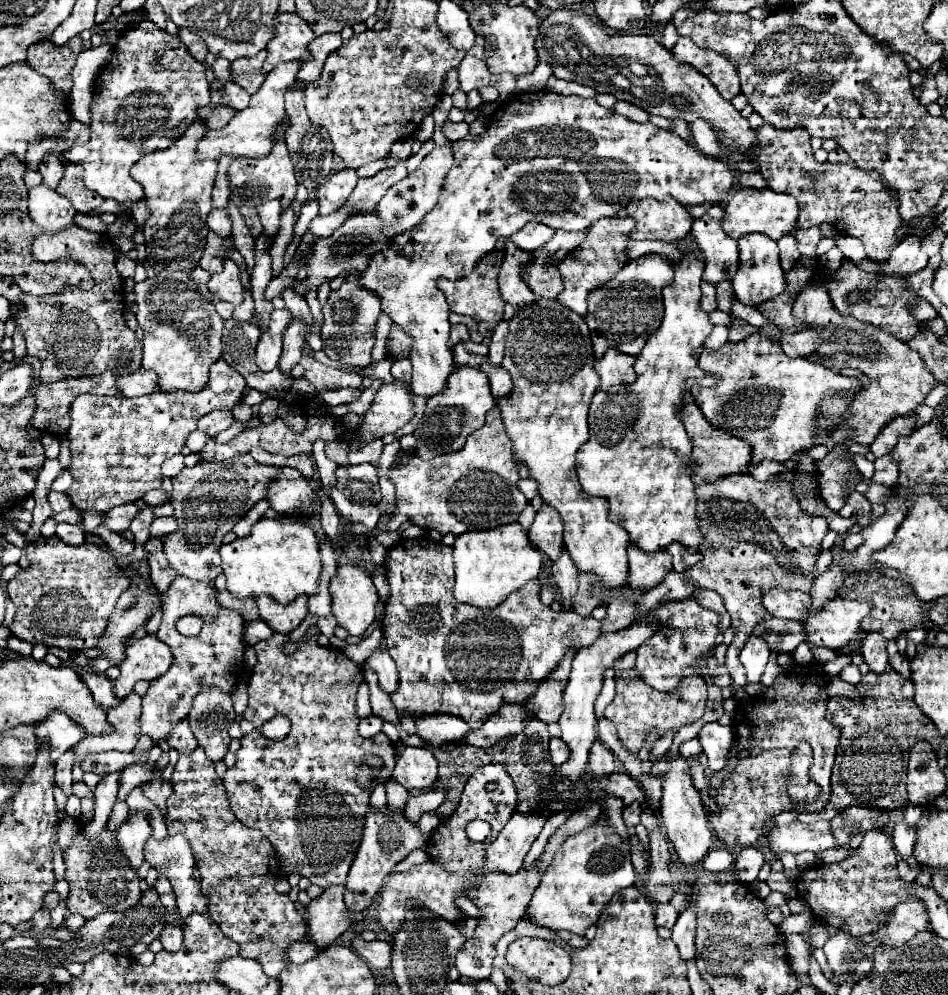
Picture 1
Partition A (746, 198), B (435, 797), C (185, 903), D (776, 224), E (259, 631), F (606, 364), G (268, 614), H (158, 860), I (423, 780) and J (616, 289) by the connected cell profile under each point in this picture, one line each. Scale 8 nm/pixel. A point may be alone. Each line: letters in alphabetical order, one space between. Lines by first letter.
A D
B
C H
E
F
G
I
J

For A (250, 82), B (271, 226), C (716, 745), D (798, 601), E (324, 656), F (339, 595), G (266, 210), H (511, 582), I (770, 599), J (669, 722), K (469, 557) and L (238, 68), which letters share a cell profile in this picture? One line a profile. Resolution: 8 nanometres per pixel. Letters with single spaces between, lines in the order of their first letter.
A L
B G
C
D I
E
F
H K
J

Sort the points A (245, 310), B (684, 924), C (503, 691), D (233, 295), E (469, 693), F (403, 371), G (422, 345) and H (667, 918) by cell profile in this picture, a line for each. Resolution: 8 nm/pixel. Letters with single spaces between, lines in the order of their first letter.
A
B
C E
D
F
G
H

